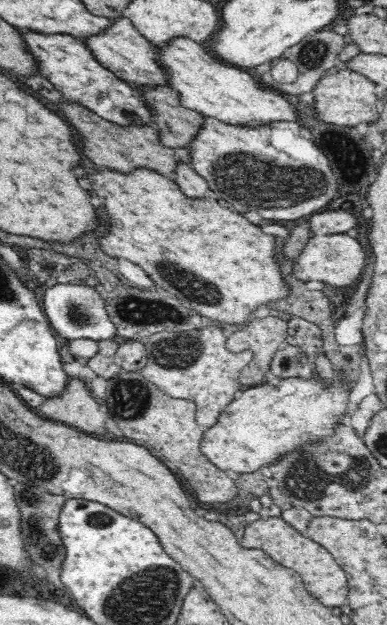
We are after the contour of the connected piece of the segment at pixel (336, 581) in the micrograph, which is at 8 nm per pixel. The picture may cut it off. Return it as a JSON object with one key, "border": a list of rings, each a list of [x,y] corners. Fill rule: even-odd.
{"border":[[[265,514],[248,523],[239,542],[247,549],[265,550],[276,563],[295,570],[301,576],[307,591],[328,608],[341,607],[348,603],[348,579],[345,570],[335,562],[329,550],[297,531],[283,518]]]}

